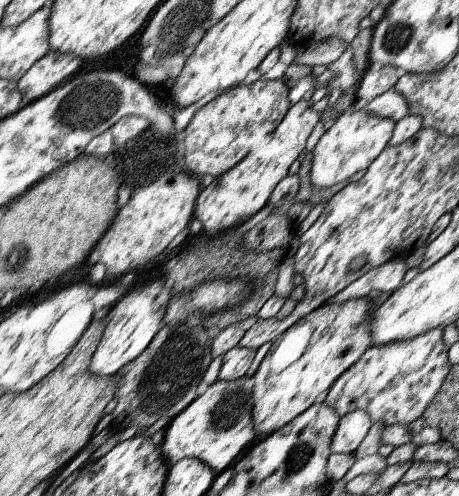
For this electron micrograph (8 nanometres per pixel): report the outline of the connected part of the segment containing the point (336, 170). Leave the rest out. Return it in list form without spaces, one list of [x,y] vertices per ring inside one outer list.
[[[352,108],[339,116],[322,134],[322,138],[318,140],[313,150],[310,172],[312,188],[318,188],[318,190],[332,188],[348,180],[353,174],[368,169],[368,166],[387,148],[395,124],[392,118],[370,116],[368,112],[362,112],[362,109]]]

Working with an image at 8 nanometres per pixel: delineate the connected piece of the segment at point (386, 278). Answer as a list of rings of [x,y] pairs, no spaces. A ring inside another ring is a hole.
[[[391,258],[385,264],[378,268],[373,268],[361,278],[354,281],[329,299],[332,304],[342,304],[348,300],[357,300],[363,298],[371,290],[378,292],[394,292],[402,284],[402,280],[407,273],[407,265],[404,260]]]

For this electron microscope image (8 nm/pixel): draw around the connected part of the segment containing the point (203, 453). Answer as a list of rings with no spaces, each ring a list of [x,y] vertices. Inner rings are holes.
[[[250,376],[234,381],[216,381],[181,414],[170,420],[160,446],[164,466],[172,466],[184,458],[196,458],[212,468],[215,475],[233,467],[242,453],[259,439],[252,424],[253,387]]]

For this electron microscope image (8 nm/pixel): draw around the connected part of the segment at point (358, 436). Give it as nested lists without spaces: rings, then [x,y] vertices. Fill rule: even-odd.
[[[356,410],[341,418],[331,441],[331,453],[353,454],[372,427],[368,412]]]

